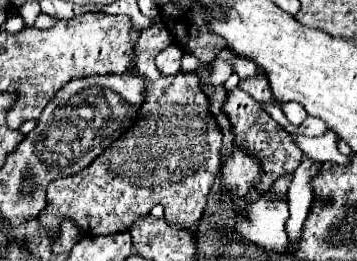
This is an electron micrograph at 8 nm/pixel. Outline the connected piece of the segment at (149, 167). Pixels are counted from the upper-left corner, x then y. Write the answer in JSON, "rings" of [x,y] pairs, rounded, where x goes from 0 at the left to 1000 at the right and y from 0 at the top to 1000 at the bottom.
{"rings":[[[457,84],[395,123],[378,161],[373,268],[406,299],[412,330],[384,467],[238,651],[132,713],[132,797],[109,828],[115,904],[154,912],[188,843],[244,904],[350,889],[384,828],[409,820],[409,785],[440,782],[457,782],[462,843],[485,866],[546,874],[557,858],[619,644],[625,506],[585,421],[591,383],[552,276],[490,291],[440,276],[434,218],[485,161]]]}

